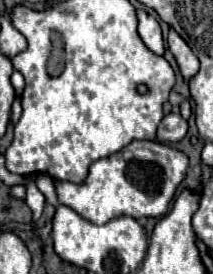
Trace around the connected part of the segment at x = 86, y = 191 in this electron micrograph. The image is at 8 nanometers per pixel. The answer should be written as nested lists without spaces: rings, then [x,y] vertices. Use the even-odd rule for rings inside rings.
[[[133,141],[123,151],[95,161],[83,185],[55,181],[55,187],[59,203],[71,207],[81,217],[97,225],[115,217],[163,217],[169,211],[179,183],[187,175],[187,167],[189,159],[183,151],[159,141]]]

